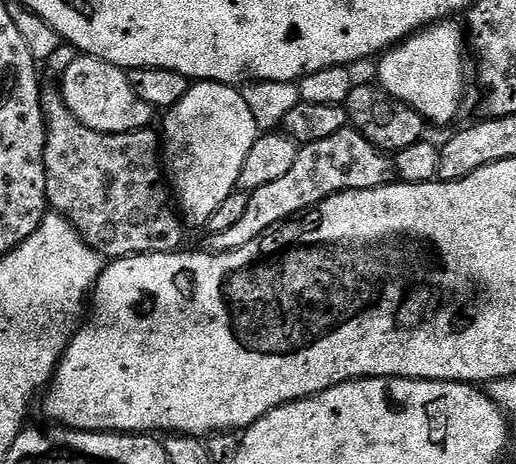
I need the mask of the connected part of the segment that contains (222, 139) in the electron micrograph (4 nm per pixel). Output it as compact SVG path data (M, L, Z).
M198 81L191 86L188 93L184 93L182 100L175 107L169 108L165 112L166 120L162 123L162 131L160 130L160 151L164 156L164 175L168 180L168 186L172 192L173 198L176 200L177 210L180 212L180 218L187 228L199 227L205 228L206 222L212 217L212 213L216 213L216 209L220 209L221 203L234 192L238 186L238 178L240 177L240 169L244 167L244 160L248 157L248 152L252 150L252 145L258 140L259 130L256 125L256 117L252 117L252 112L248 110L248 101L244 101L241 90L237 86L228 83L207 83Z

